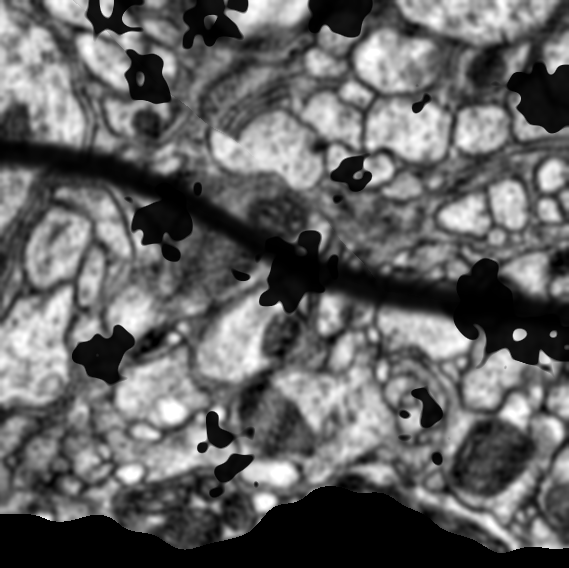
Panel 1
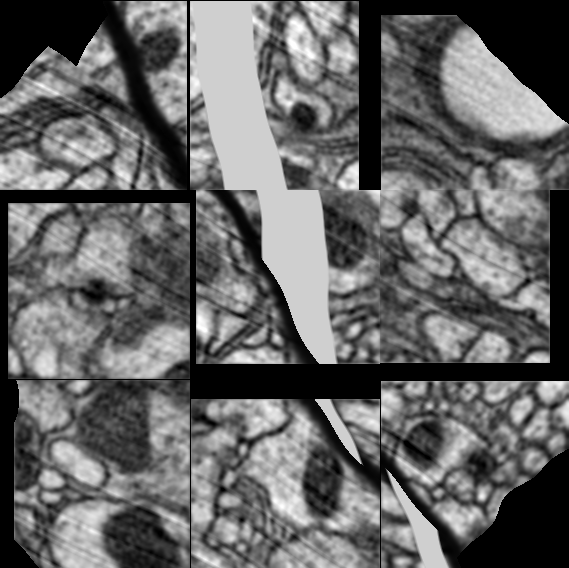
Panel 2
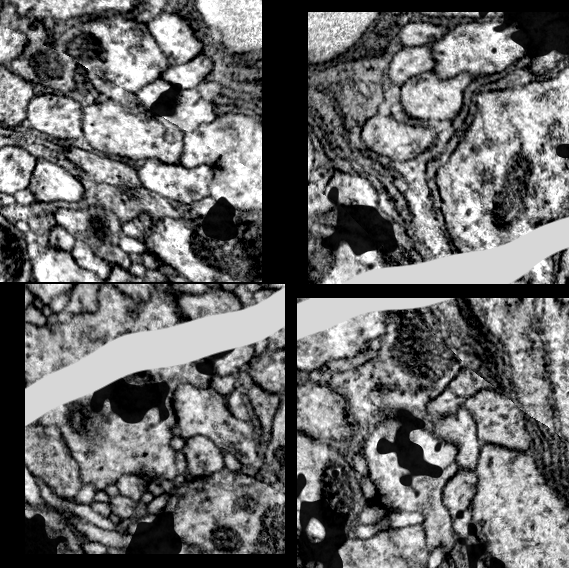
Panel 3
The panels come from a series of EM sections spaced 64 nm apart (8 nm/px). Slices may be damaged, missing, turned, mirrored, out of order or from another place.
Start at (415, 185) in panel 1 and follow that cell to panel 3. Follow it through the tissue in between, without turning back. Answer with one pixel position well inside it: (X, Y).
(108, 171)

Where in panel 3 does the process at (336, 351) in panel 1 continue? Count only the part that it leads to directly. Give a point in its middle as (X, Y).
(203, 458)

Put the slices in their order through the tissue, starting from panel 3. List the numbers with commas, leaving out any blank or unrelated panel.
3, 2, 1

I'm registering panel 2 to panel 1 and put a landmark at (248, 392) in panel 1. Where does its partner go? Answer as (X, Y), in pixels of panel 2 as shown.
(120, 389)

